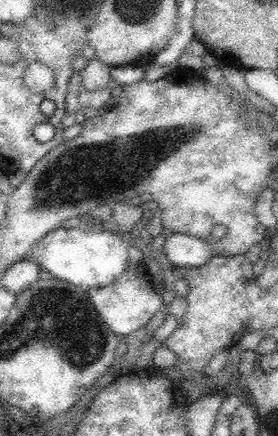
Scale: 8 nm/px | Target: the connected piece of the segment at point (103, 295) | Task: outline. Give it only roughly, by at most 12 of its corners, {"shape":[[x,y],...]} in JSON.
{"shape":[[128,262],[114,283],[88,289],[119,337],[162,307],[147,267]]}

